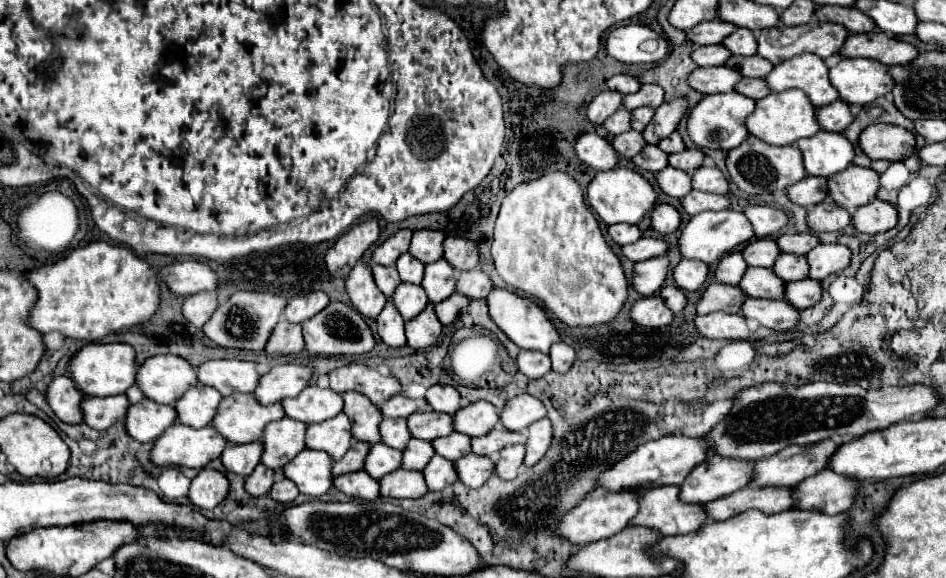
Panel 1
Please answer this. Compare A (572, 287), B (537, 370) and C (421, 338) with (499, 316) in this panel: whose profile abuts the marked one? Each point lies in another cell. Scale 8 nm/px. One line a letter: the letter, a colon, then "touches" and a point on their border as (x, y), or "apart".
A: touches (540, 304)
B: touches (535, 350)
C: apart

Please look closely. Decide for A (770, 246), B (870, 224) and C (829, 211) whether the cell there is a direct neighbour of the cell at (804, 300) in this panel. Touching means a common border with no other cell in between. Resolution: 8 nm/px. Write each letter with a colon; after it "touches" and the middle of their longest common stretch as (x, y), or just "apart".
A: apart
B: apart
C: apart

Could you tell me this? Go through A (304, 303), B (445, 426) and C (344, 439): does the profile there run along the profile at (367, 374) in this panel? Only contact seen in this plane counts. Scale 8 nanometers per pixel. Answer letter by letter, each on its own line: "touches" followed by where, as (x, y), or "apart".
A: apart
B: apart
C: apart

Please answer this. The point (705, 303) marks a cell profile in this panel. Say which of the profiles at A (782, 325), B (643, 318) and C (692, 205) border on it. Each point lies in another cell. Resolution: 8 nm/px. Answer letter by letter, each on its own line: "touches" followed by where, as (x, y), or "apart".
A: touches (741, 304)
B: apart
C: apart

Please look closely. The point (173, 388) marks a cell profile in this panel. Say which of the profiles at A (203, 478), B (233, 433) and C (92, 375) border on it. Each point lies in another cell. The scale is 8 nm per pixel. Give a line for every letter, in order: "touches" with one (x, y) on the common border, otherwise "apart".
A: apart
B: apart
C: touches (135, 374)

